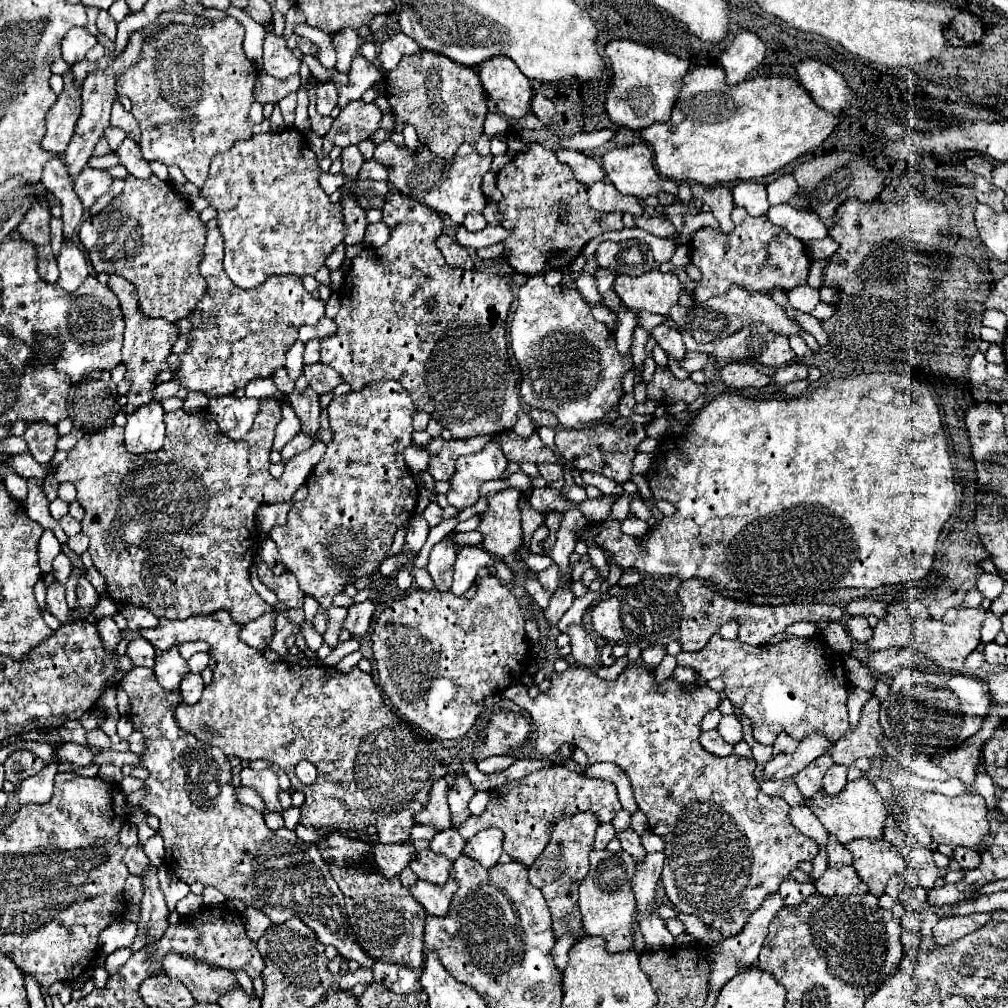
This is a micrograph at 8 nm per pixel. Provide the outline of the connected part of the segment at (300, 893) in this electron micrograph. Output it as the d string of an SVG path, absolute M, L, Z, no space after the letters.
M135 667L129 671L123 681L119 683L131 701L129 721L133 723L135 731L141 731L145 737L145 751L139 755L141 765L149 771L149 777L143 781L143 787L147 789L147 797L141 801L143 811L149 815L159 817L161 827L159 833L165 839L165 859L163 863L181 879L183 883L191 885L195 881L203 885L211 885L219 889L227 899L241 899L245 905L251 905L265 915L273 923L283 923L291 917L299 917L305 925L309 925L315 933L319 943L323 945L335 945L337 951L345 959L357 961L361 967L367 967L373 971L373 981L385 985L393 993L413 993L421 991L419 977L423 969L409 967L409 965L389 965L385 961L373 961L355 941L347 913L344 909L344 896L337 887L335 879L329 873L329 867L321 859L321 851L313 843L301 841L295 831L289 831L283 827L283 835L277 835L277 831L271 831L265 825L265 819L261 813L253 811L247 805L241 805L235 799L235 787L231 783L231 765L223 751L217 751L217 747L211 747L205 741L199 741L193 735L187 735L175 721L175 707L181 703L179 691L167 691L157 681L151 669Z

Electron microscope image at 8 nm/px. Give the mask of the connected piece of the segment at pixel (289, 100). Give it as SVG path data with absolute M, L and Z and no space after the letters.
M289 93L287 97L283 97L277 105L283 113L283 119L285 123L291 127L293 125L293 119L295 119L295 103L297 103L297 93Z

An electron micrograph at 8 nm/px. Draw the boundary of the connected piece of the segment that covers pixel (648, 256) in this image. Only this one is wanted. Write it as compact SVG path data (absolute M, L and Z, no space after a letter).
M605 241L599 245L597 263L601 267L613 269L617 275L627 273L639 277L653 269L653 253L645 241L627 241L627 243L611 243Z

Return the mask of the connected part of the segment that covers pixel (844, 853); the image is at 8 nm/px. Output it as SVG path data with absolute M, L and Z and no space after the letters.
M829 835L825 851L827 851L827 865L829 867L845 867L845 865L853 863L853 855L841 843L837 843L837 839L833 839L833 835Z

